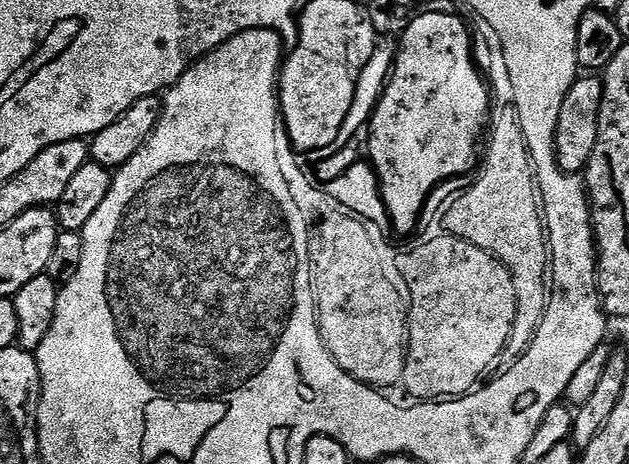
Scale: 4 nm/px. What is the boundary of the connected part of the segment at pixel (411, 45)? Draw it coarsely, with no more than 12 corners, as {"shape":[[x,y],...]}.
{"shape":[[449,17],[399,31],[377,89],[377,157],[409,229],[467,167],[485,91]]}

